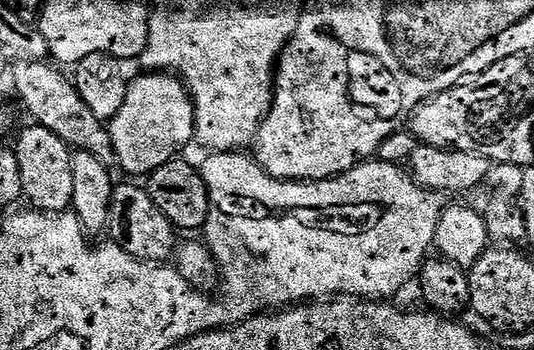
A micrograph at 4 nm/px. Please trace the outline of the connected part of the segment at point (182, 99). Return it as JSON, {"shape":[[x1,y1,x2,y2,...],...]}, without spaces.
{"shape":[[143,72,140,75,140,78,132,77,128,81,125,104,121,104,121,112,117,112,117,116,109,123,115,162,127,176,149,176,154,170,161,168,161,164,176,161,182,155,179,153,195,142,195,100,191,91,184,86,182,78,170,72]]}

